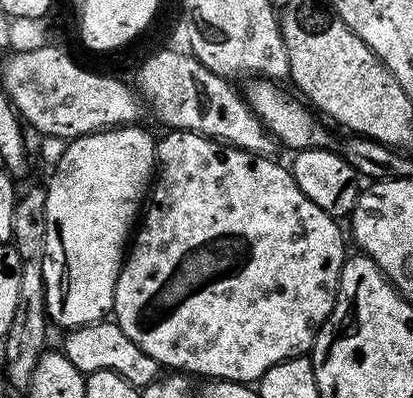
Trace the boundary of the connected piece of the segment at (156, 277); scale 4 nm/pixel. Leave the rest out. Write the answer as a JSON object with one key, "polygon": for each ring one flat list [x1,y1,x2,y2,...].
{"polygon":[[168,131,165,134,164,138,156,141,158,168,154,173,154,184,151,186,142,220,135,230,134,240,120,266,120,274,114,287,111,316,115,325,126,331,126,339,130,339,142,351,146,351,146,355,150,355,150,359,154,359,161,367,168,368,169,365,172,368,169,370,183,371,188,375,197,373,201,379,259,382,260,376,270,371,270,367,291,357,305,356,316,342,320,324,330,315,336,302,336,289,340,285,340,272,346,260,344,237,340,234,341,222,322,211,318,203,310,203,310,199,302,195,298,183,294,183,291,172,285,166,283,169,276,159,259,157,235,149,233,145,226,145,222,141,211,141,209,137,197,133]]}

